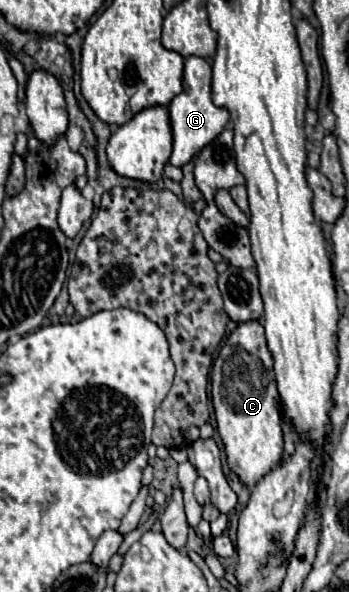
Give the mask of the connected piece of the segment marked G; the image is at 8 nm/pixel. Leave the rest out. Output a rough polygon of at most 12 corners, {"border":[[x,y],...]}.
{"border":[[185,60],[183,92],[169,104],[179,168],[211,144],[229,112],[211,102],[211,64]]}

